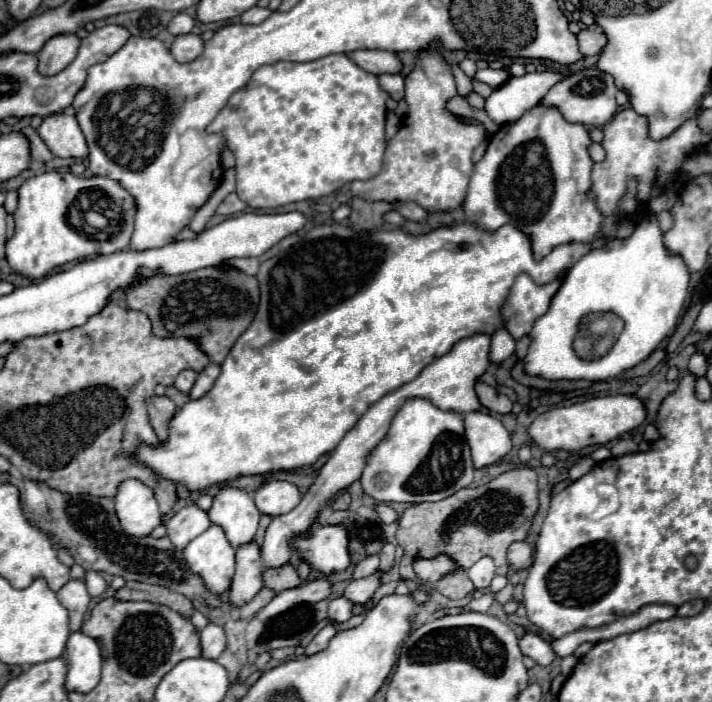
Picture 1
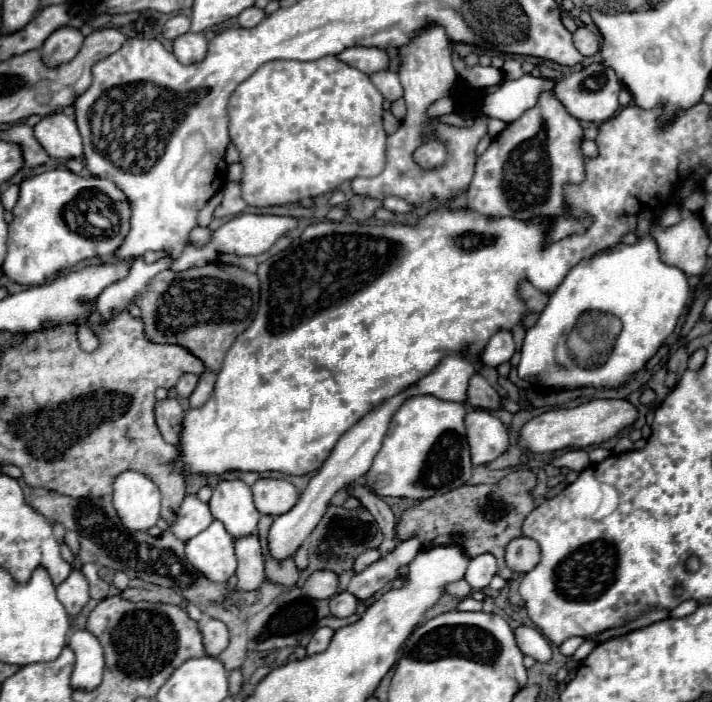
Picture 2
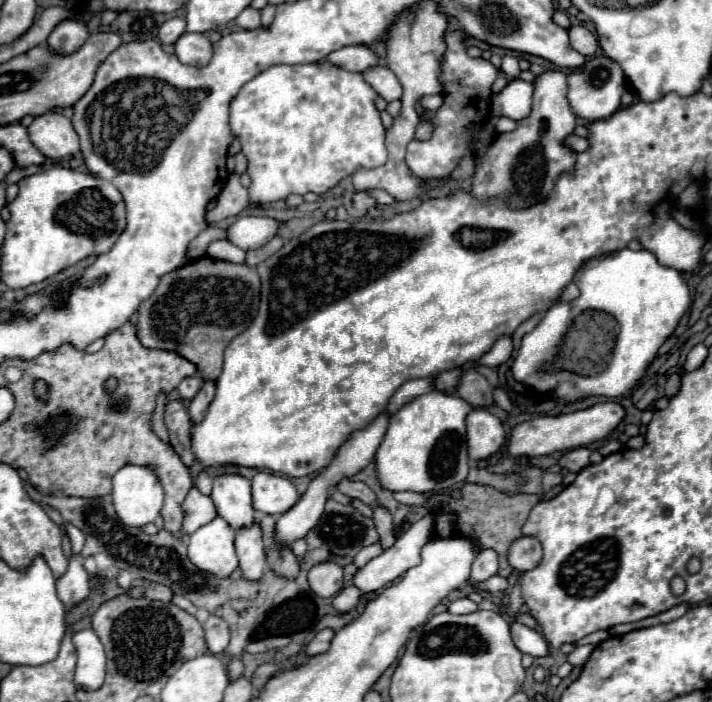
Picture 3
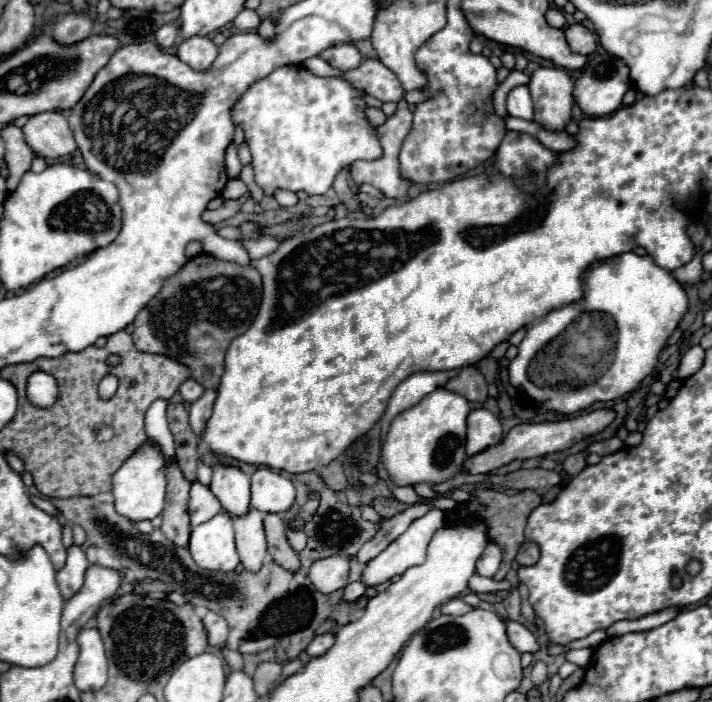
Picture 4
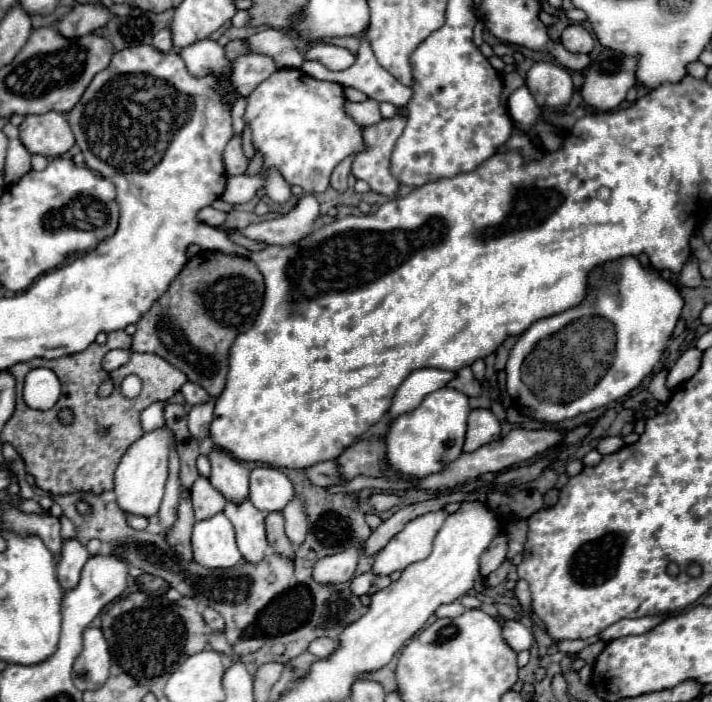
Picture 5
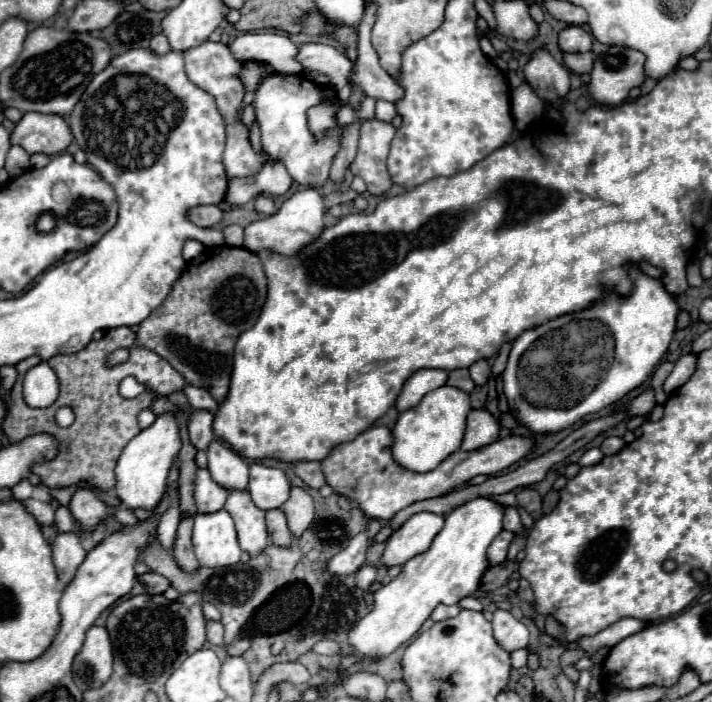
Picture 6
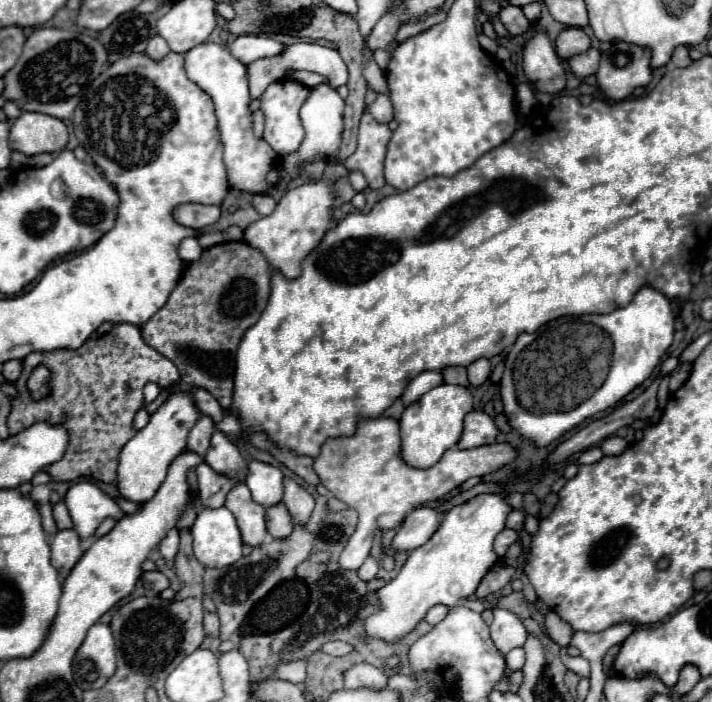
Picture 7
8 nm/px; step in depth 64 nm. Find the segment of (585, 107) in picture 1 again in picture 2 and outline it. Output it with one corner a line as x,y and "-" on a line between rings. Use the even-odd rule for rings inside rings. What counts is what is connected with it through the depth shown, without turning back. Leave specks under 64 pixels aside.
590,64
590,66
582,68
580,72
574,72
574,74
562,78
560,82
556,82
552,94
566,106
568,114
574,116
576,120
602,124
602,122
606,122
606,118
612,118
618,112
618,108
620,108
618,92
620,90
622,90
622,84
618,82
614,70
610,70
602,64

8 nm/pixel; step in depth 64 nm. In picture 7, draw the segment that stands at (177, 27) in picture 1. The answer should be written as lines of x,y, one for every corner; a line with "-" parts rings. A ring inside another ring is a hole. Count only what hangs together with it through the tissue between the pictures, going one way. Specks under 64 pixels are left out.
154,36
154,38
150,38
148,48
146,48
146,54
148,54
150,58
154,58
154,60
162,60
168,52
170,52
170,48
168,48
168,44
166,44
166,40
164,40
162,36

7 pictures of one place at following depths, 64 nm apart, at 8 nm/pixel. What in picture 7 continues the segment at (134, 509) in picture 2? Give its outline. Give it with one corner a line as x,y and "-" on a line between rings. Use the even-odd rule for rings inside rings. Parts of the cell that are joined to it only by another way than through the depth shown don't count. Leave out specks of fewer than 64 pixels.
188,392
172,394
152,416
150,422
136,432
136,436
122,448
118,462
118,492
122,498
144,504
160,490
170,464
186,450
186,436
200,418
198,408

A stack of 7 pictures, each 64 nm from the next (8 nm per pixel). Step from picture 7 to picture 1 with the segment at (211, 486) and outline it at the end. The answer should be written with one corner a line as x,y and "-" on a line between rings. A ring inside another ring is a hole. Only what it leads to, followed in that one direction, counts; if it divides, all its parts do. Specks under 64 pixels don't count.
196,504
182,508
176,512
176,516
166,524
168,538
178,546
178,550
184,550
190,540
194,540
198,534
210,528
210,518
204,510
200,510

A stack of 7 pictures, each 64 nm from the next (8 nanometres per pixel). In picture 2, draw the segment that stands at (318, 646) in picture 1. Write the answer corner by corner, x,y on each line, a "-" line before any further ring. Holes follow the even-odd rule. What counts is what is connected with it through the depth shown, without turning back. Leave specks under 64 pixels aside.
318,628
318,630
316,630
316,634
312,636
310,644
306,646
306,652
308,652
308,654
324,652
324,650
328,648
330,640
332,640
332,634
334,634
334,630
332,630
332,628

